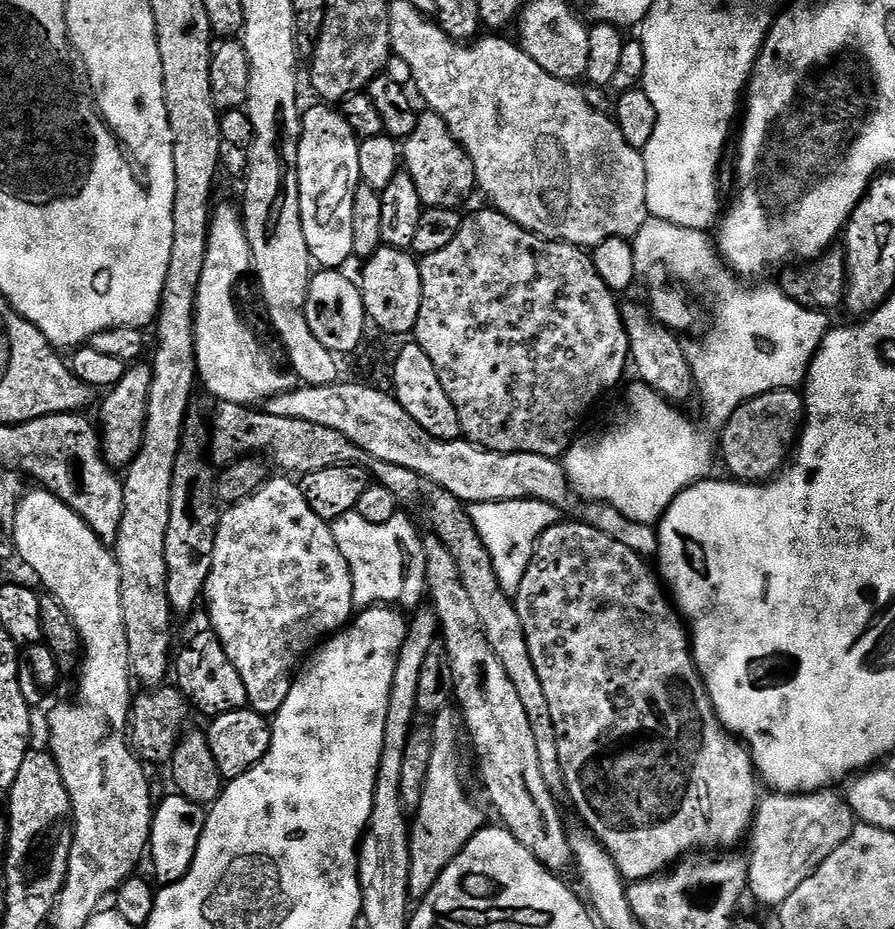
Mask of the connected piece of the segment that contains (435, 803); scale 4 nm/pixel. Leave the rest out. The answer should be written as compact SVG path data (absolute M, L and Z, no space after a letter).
M452 710L438 713L431 729L434 754L430 758L430 778L426 778L426 794L422 794L422 806L414 813L410 824L410 886L411 895L416 898L423 898L432 889L442 870L446 870L450 861L486 824L479 806L468 797L464 789L464 776L460 773L462 728L457 713Z

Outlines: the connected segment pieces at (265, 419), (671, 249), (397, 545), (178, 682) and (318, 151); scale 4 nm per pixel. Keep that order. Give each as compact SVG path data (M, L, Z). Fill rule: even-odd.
M220 402L215 406L216 412L214 408L210 416L210 452L214 460L216 455L217 465L234 464L253 454L263 454L269 461L272 459L284 474L303 474L314 470L330 470L330 466L357 464L360 468L367 469L374 477L375 483L394 494L397 505L409 504L410 507L416 508L420 500L424 503L424 520L432 527L429 528L431 535L437 536L442 546L450 550L454 563L458 565L458 574L462 574L462 583L466 586L468 597L478 619L482 621L486 642L490 642L490 650L494 650L498 662L502 662L510 682L514 682L514 691L518 693L518 699L526 710L526 718L530 718L530 730L534 730L534 743L538 746L542 778L546 778L546 786L550 786L557 801L567 801L568 791L558 758L554 724L550 722L550 706L546 703L542 682L538 682L538 670L534 670L534 662L530 662L522 620L518 618L513 597L507 596L500 588L498 574L494 574L494 562L490 562L490 554L484 548L478 530L474 530L474 522L470 522L470 514L464 501L454 498L450 490L439 488L433 480L427 480L414 470L406 470L406 466L394 466L394 462L382 462L366 454L366 450L350 442L346 434L338 434L338 430L330 430L330 426L318 426L314 422L298 418L278 418L266 410L246 404Z
M650 218L632 240L632 249L637 265L648 263L656 268L661 264L712 303L712 329L686 348L694 388L710 427L723 429L730 414L758 394L779 388L799 389L807 380L808 368L830 327L827 311L794 302L778 286L747 288L747 283L724 263L708 232Z
M355 510L331 521L334 542L342 550L342 558L350 566L354 586L353 605L363 610L373 606L395 606L397 609L415 609L425 599L426 556L421 533L416 533L412 520L404 514L390 518L390 522L366 522Z
M208 630L190 637L185 642L184 649L175 653L174 684L184 693L184 699L189 705L196 707L197 704L204 712L219 714L248 707L248 695L246 685L242 682L242 674L238 674L234 662L230 662L218 637Z
M316 102L313 108L305 107L300 125L300 145L298 146L298 186L300 187L300 217L302 234L306 234L308 254L321 269L340 270L347 260L353 259L354 250L354 194L362 183L358 170L358 150L360 140L355 130L348 124L343 111L324 102Z

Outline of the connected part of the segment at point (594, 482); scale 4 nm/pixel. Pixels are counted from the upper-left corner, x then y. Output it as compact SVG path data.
M633 382L628 388L628 417L621 422L617 428L612 428L609 432L601 434L597 440L584 440L581 442L573 443L572 447L564 453L562 463L564 466L564 473L568 476L568 486L573 493L576 492L580 496L585 496L585 501L599 502L601 504L609 504L618 510L618 514L624 514L626 518L630 518L639 524L655 525L664 516L664 511L670 506L670 502L674 502L674 498L682 490L686 490L691 484L697 484L700 480L709 479L712 468L712 456L714 460L714 440L707 436L698 425L692 420L687 420L682 413L679 412L679 407L673 406L669 401L660 396L653 388L646 384Z

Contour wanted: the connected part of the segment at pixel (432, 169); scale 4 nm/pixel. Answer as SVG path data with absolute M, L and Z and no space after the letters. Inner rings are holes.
M424 110L417 115L414 134L402 144L402 164L414 178L414 186L418 186L418 198L425 208L459 209L460 203L473 191L477 191L474 162L466 154L466 150L450 134L446 122L437 112Z

